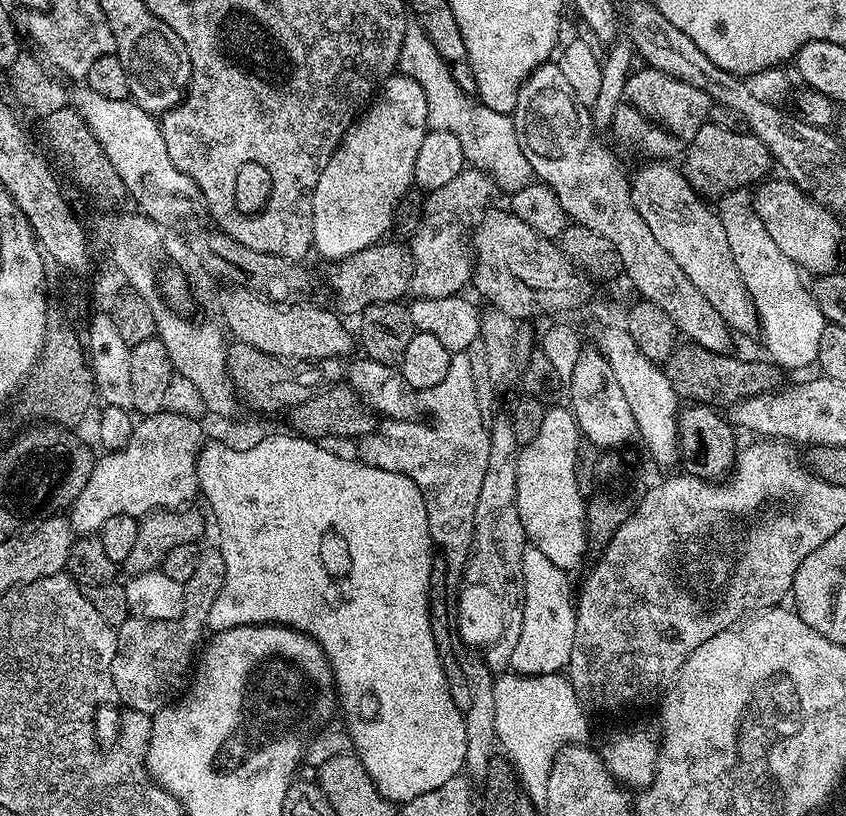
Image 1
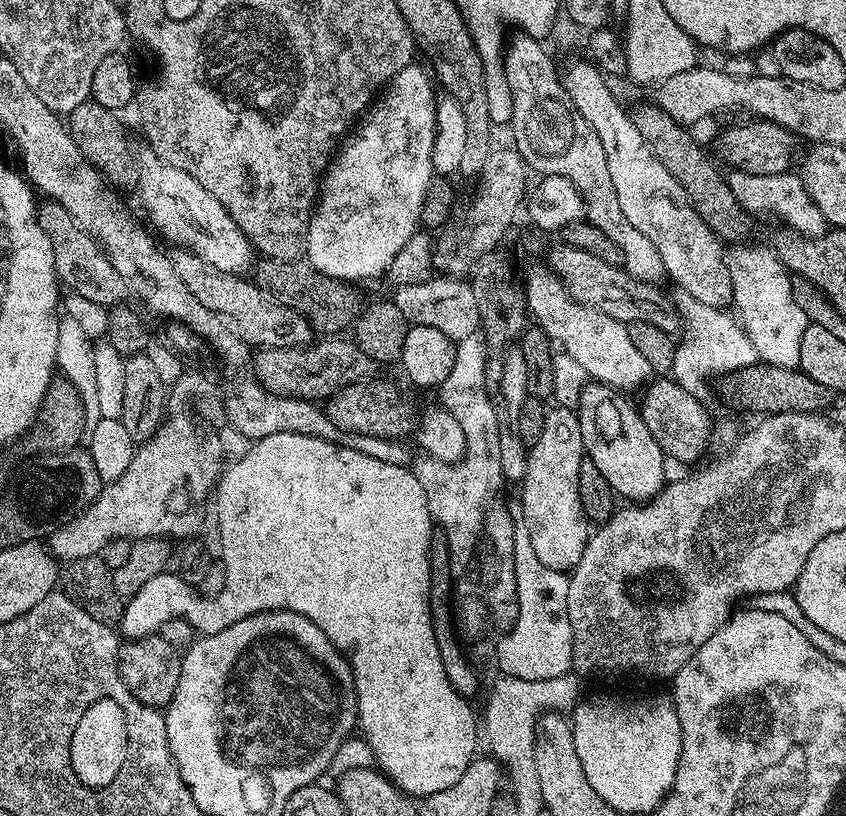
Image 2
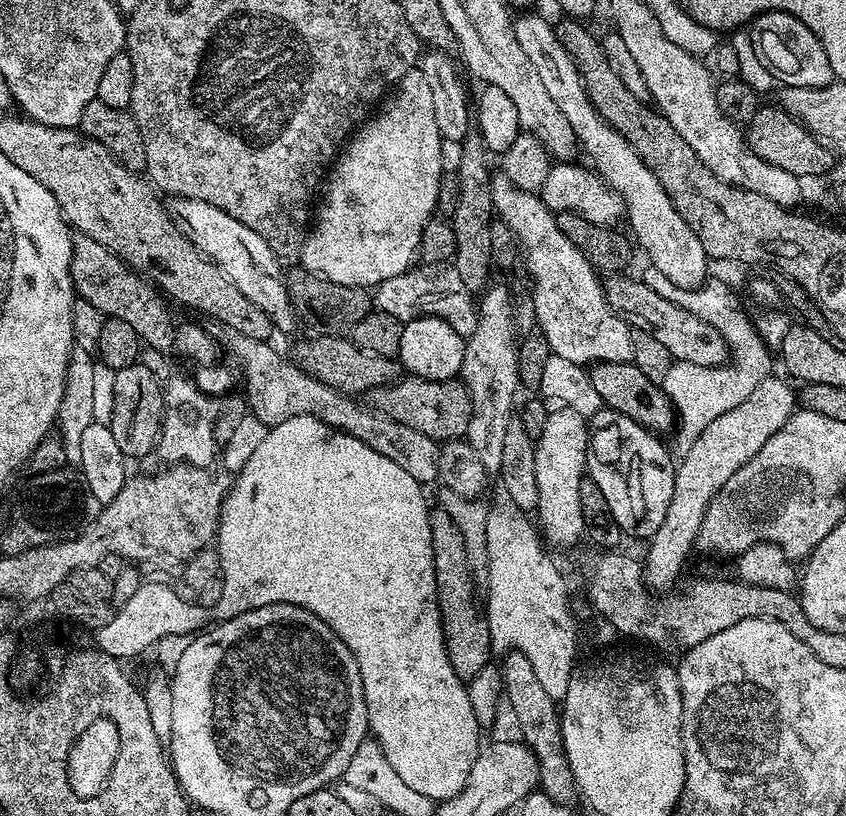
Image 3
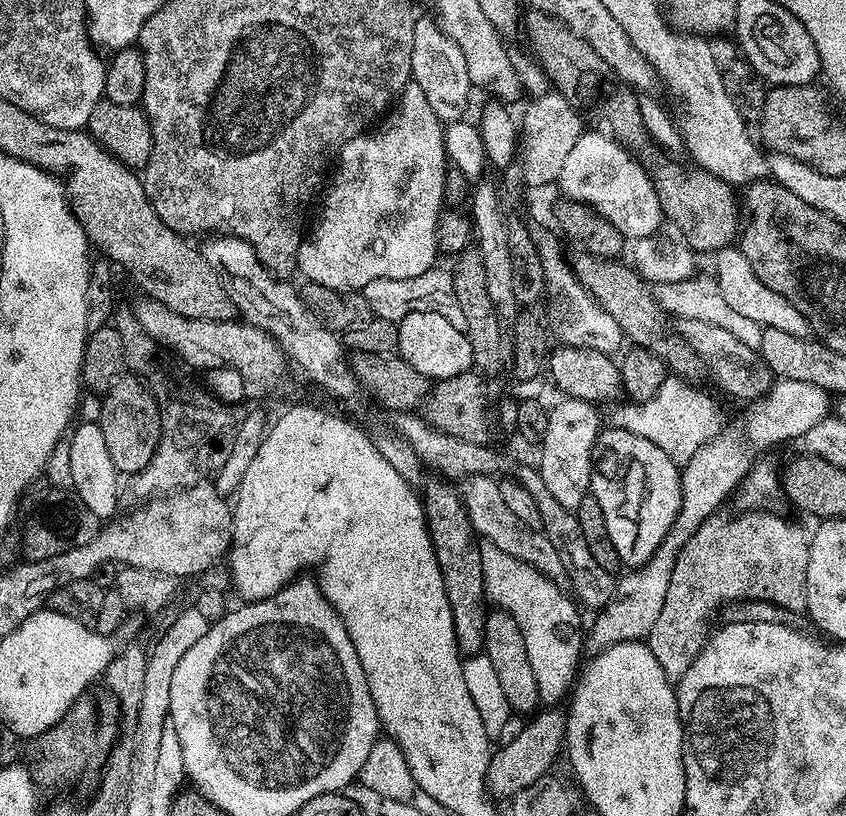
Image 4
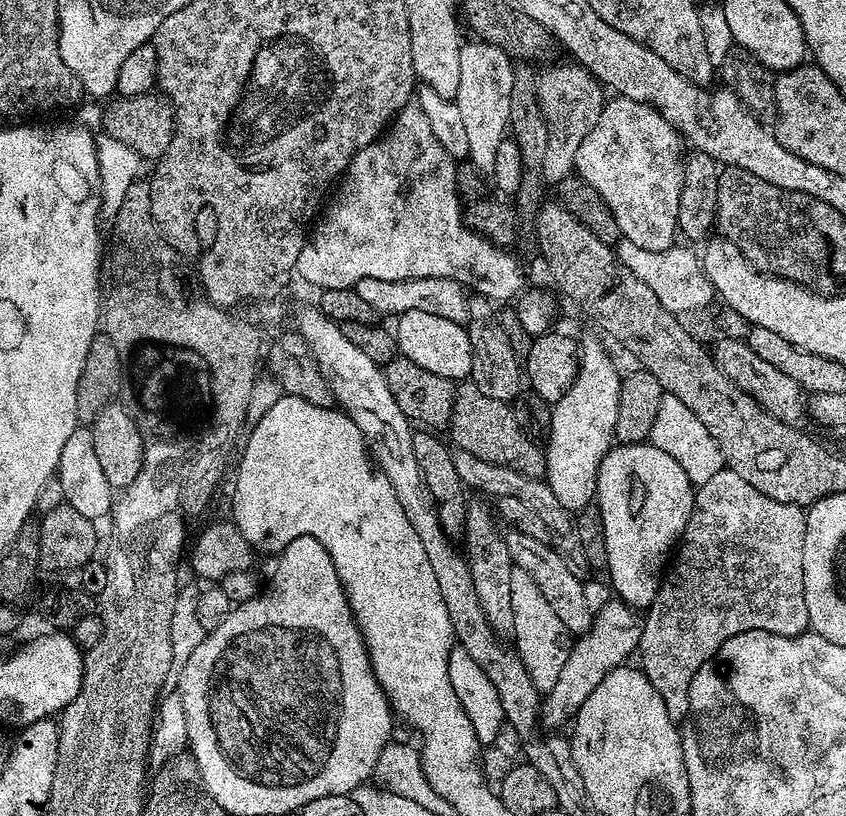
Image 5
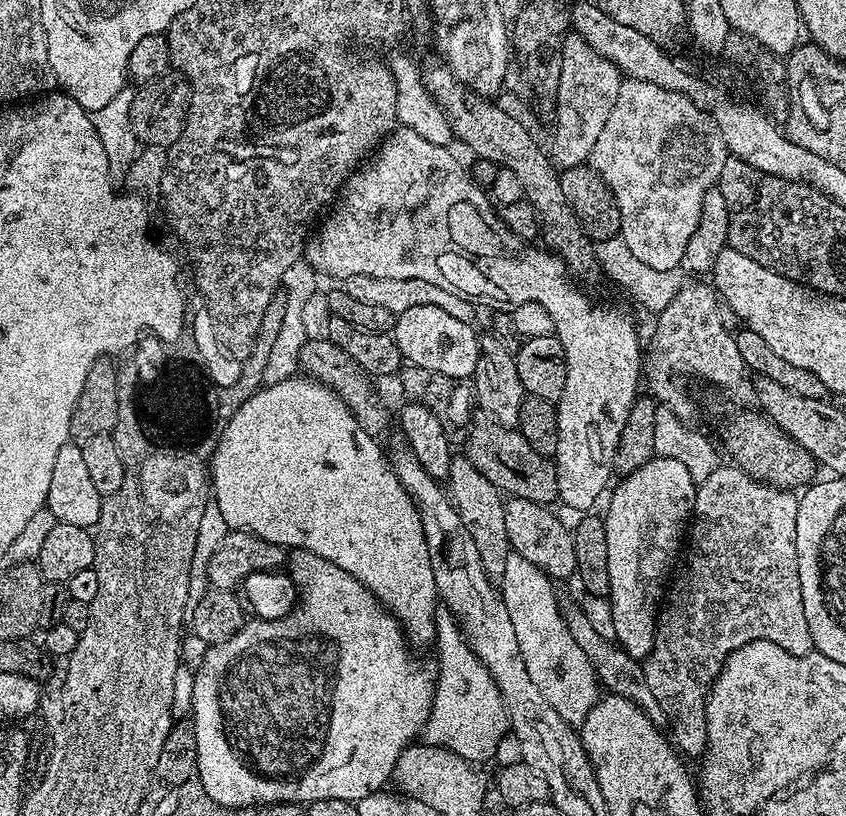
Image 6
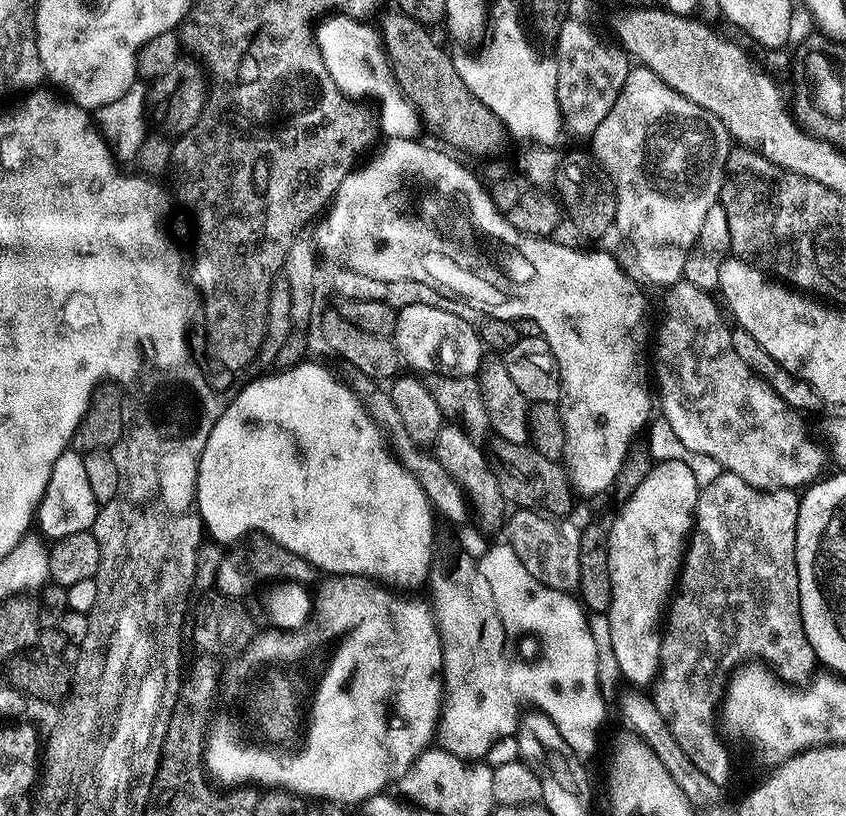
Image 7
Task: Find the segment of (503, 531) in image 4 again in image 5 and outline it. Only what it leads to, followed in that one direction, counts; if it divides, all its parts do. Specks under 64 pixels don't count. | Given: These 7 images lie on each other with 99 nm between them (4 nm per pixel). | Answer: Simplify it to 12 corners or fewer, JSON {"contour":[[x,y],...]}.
{"contour":[[509,531],[513,565],[534,578],[558,622],[579,638],[594,608],[585,581],[551,543]]}

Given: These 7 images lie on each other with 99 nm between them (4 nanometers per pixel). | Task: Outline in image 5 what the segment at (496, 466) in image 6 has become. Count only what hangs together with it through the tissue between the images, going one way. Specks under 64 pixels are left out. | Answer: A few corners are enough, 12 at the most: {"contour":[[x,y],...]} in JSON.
{"contour":[[457,387],[451,443],[482,462],[543,477],[545,449],[513,405]]}

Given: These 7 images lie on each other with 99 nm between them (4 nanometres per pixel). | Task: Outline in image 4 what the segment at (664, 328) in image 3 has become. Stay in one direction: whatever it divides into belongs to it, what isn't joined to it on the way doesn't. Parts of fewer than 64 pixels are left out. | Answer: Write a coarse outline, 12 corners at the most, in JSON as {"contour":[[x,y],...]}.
{"contour":[[685,316],[680,337],[724,392],[764,397],[774,375],[722,326]]}

